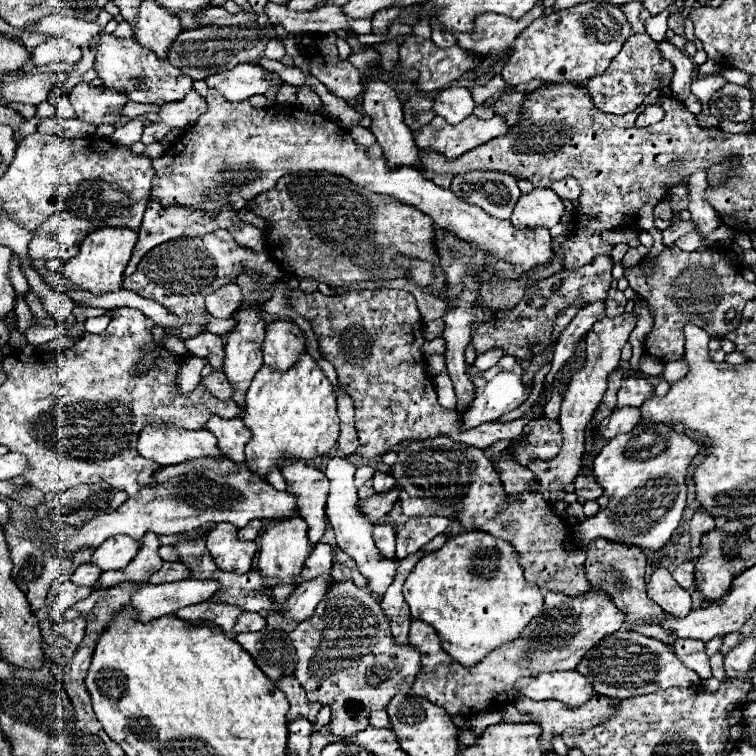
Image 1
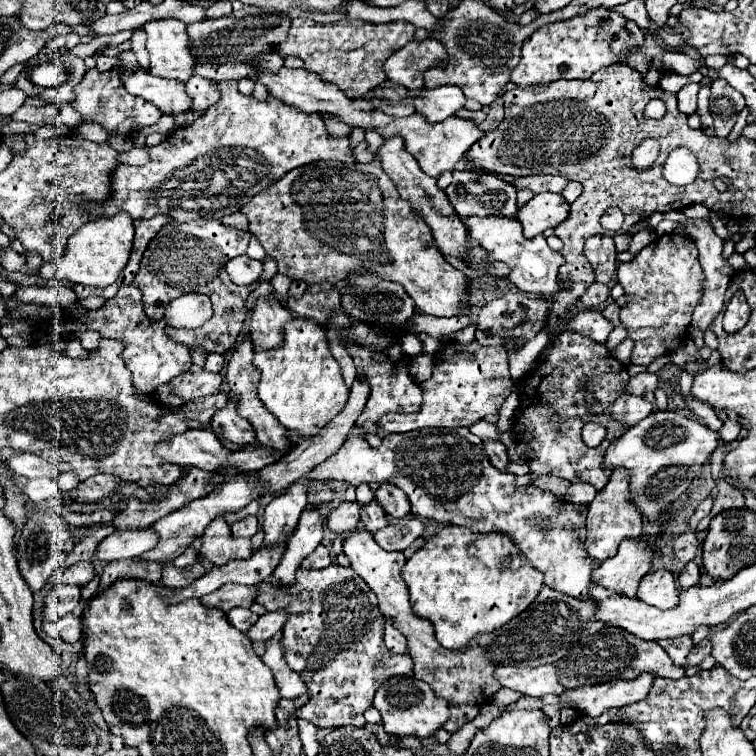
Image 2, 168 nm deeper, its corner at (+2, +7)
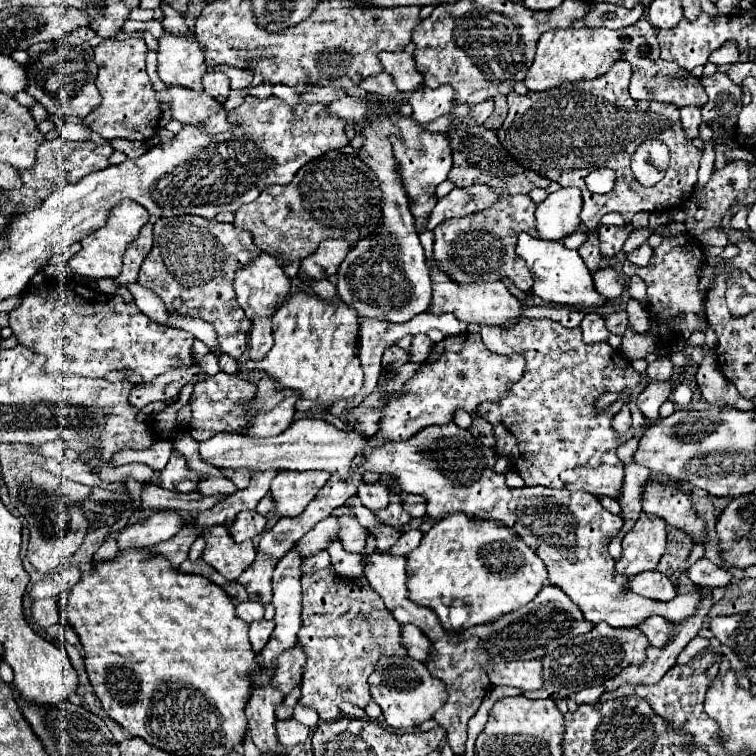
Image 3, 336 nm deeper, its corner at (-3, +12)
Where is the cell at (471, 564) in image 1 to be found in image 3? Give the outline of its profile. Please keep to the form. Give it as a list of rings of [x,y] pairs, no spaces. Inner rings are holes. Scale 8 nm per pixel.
[[[450,512],[424,534],[420,546],[406,556],[406,570],[408,598],[434,610],[442,626],[452,634],[460,634],[470,626],[490,624],[500,616],[526,606],[546,584],[544,562],[510,528],[494,520],[470,520],[464,512]]]

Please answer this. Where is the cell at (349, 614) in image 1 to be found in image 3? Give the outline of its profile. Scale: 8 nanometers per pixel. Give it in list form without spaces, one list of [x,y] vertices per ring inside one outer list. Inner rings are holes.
[[[330,568],[322,572],[314,572],[314,576],[302,576],[302,628],[298,632],[298,640],[302,648],[306,648],[306,664],[302,668],[302,680],[300,680],[300,690],[302,698],[300,704],[310,706],[318,712],[320,720],[338,720],[340,710],[338,706],[342,702],[352,702],[360,708],[364,708],[372,696],[370,696],[370,686],[368,686],[368,676],[374,672],[374,664],[378,662],[380,654],[392,654],[392,656],[406,656],[406,648],[402,646],[402,626],[390,616],[390,612],[380,610],[382,600],[374,592],[374,588],[366,586],[354,586],[348,582],[338,580]],[[354,600],[358,600],[360,606],[354,610]]]

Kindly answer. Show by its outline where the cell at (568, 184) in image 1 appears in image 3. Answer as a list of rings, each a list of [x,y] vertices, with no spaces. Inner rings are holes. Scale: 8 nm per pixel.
[[[456,124],[448,130],[448,140],[452,146],[452,170],[448,174],[448,180],[454,182],[454,186],[458,188],[468,188],[472,184],[486,184],[490,188],[494,188],[498,194],[528,194],[534,188],[548,188],[550,182],[520,166],[516,160],[512,160],[512,156],[506,152],[506,148],[502,148],[498,136],[494,130],[488,130],[480,124],[468,126],[468,124]]]

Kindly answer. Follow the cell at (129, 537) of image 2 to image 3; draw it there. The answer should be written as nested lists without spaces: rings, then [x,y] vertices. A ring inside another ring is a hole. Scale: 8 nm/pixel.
[[[162,510],[152,514],[150,518],[128,526],[120,536],[118,536],[118,548],[152,548],[164,540],[170,540],[174,534],[182,530],[184,520],[180,518],[178,512],[172,510]]]

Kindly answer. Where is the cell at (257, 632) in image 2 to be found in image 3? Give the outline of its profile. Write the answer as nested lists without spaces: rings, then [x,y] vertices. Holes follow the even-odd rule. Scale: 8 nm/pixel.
[[[260,620],[260,622],[252,622],[250,624],[250,644],[252,644],[252,650],[256,654],[260,654],[260,650],[264,648],[266,640],[270,638],[274,630],[274,622],[272,620]]]

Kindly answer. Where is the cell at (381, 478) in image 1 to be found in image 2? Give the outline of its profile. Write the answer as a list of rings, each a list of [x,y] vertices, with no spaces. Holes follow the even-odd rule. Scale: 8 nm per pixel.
[[[385,481],[377,487],[375,491],[375,499],[377,503],[383,507],[383,511],[391,517],[405,517],[409,515],[409,499],[405,497],[405,493],[401,489],[397,489],[393,483]]]

